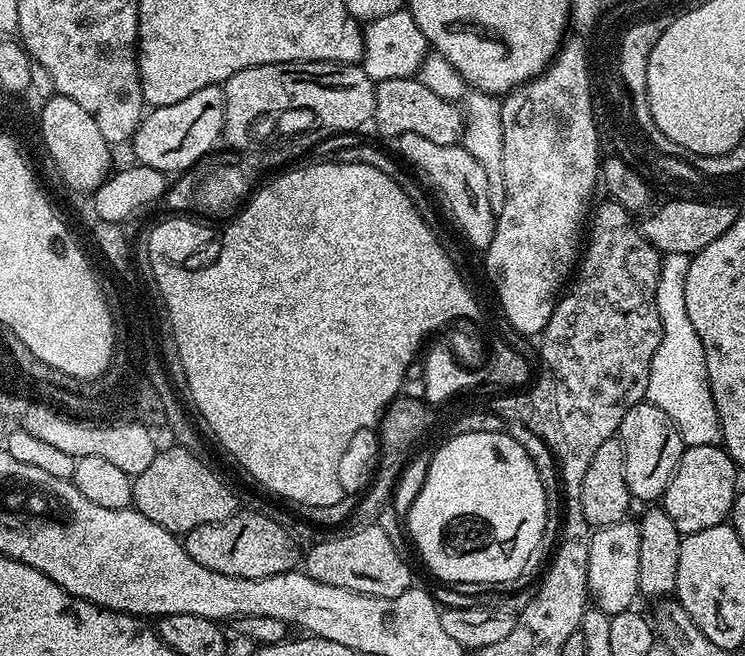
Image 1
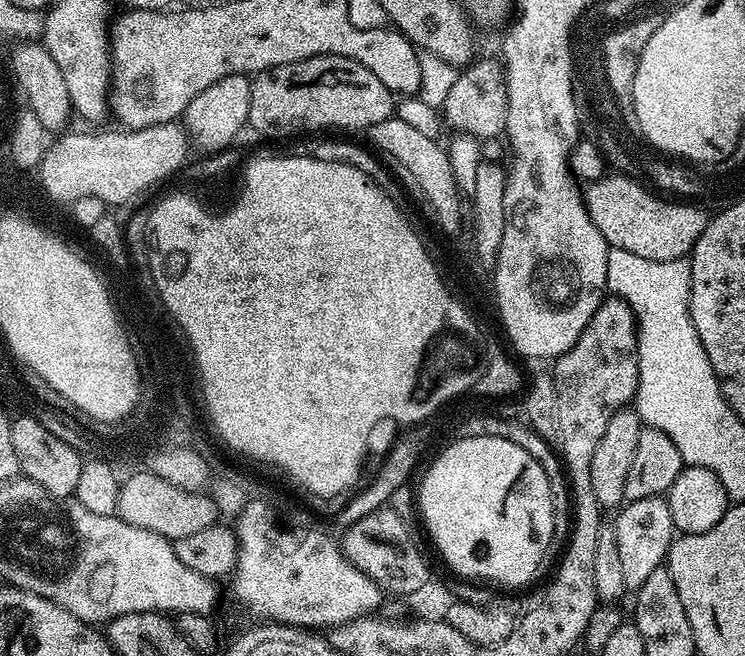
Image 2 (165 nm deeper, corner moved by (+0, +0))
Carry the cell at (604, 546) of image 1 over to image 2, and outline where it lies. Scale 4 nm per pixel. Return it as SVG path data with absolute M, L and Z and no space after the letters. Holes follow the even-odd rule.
M664 496L638 498L627 501L615 516L614 527L624 580L629 590L635 590L668 559L668 547L674 539L670 506Z

